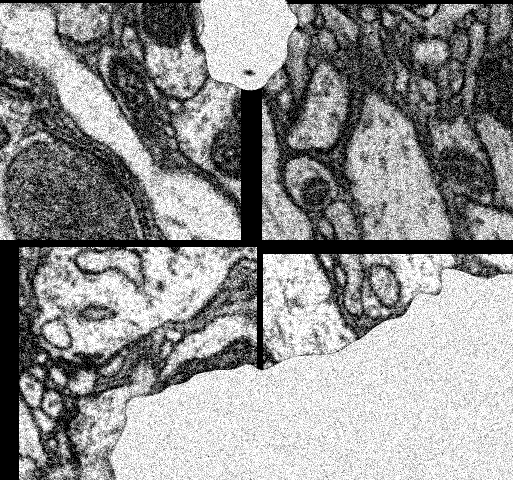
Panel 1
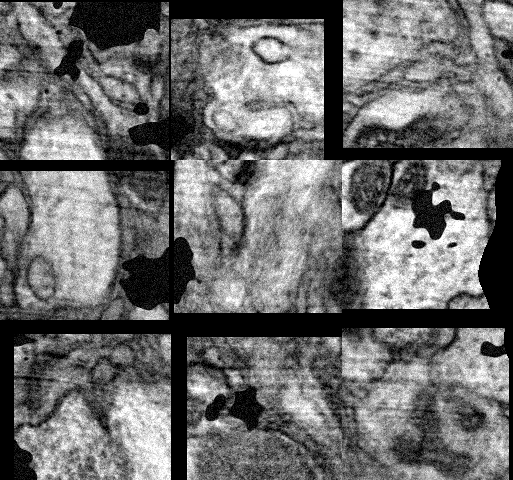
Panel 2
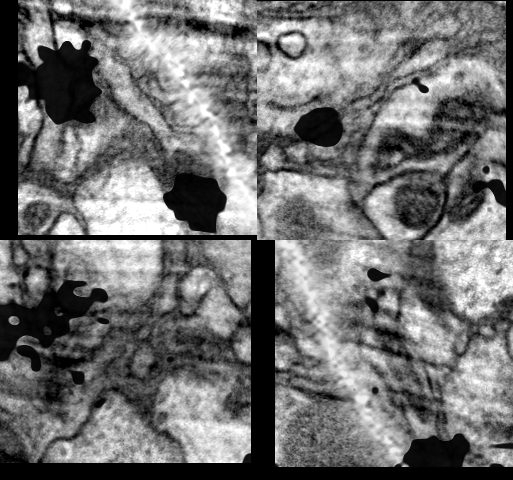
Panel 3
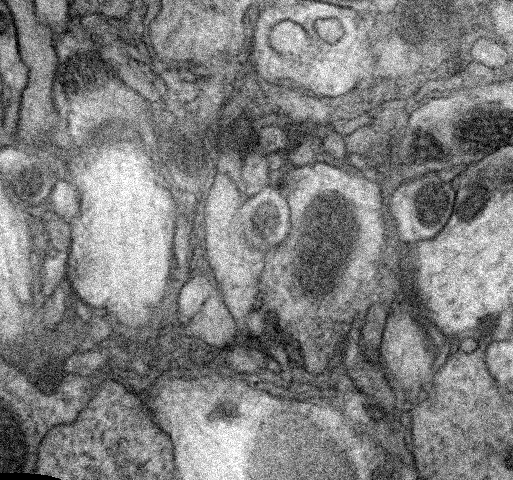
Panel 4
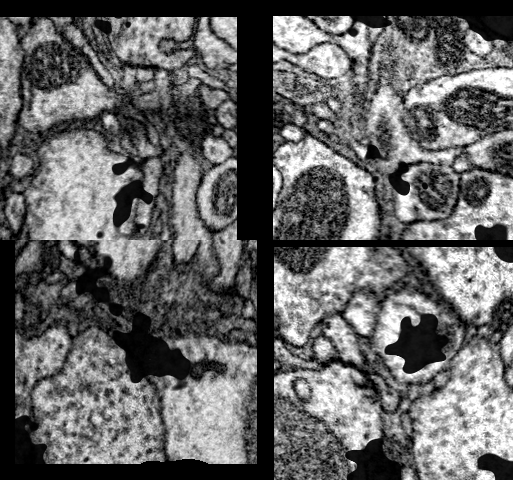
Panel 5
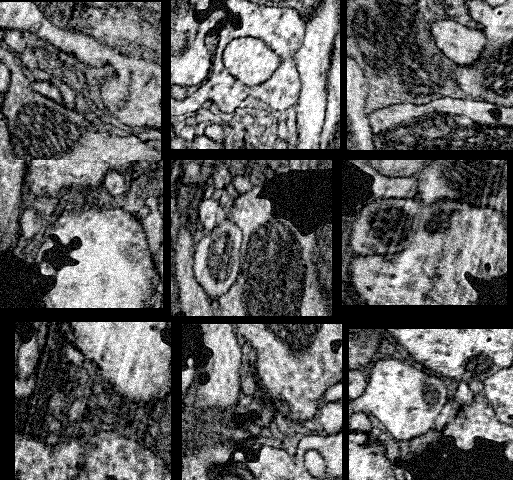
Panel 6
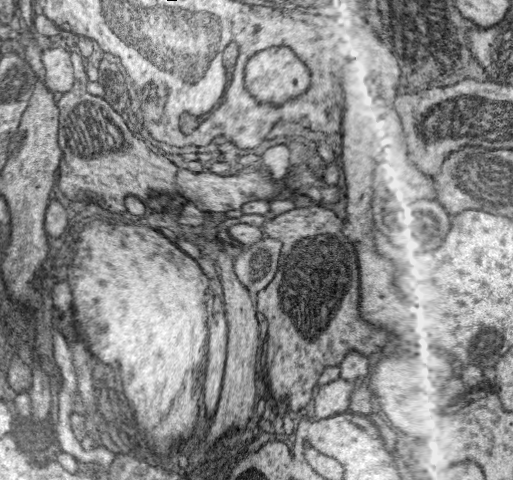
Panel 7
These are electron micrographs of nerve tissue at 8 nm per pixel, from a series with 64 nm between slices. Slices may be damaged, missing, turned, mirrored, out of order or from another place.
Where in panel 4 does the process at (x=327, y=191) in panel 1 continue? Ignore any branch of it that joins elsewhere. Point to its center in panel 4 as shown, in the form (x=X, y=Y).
(x=27, y=179)

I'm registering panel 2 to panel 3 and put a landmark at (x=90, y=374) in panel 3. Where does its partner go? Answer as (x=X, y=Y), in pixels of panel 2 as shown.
(x=57, y=373)

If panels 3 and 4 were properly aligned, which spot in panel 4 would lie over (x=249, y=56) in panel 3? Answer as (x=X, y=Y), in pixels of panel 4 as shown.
(x=258, y=43)

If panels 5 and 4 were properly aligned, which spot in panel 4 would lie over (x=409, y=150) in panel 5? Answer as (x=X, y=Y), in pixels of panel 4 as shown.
(x=412, y=169)

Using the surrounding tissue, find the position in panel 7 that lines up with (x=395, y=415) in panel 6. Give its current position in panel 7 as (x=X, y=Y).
(x=400, y=403)

